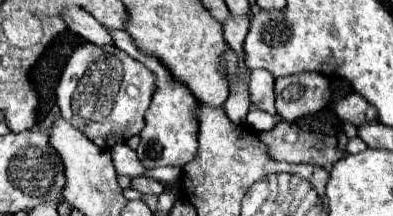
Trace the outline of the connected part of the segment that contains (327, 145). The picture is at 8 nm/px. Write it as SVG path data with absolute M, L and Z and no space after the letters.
M280 121L272 131L258 135L270 149L270 157L290 163L314 163L330 169L342 157L336 137L302 131L294 123Z

